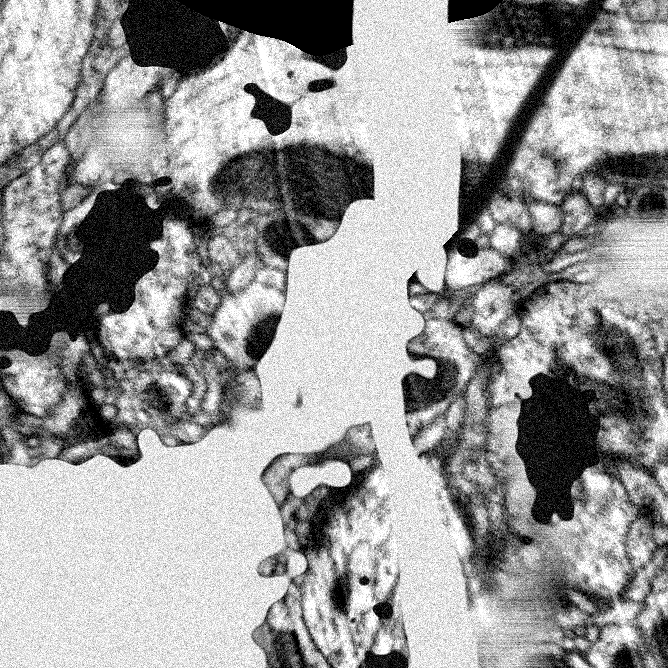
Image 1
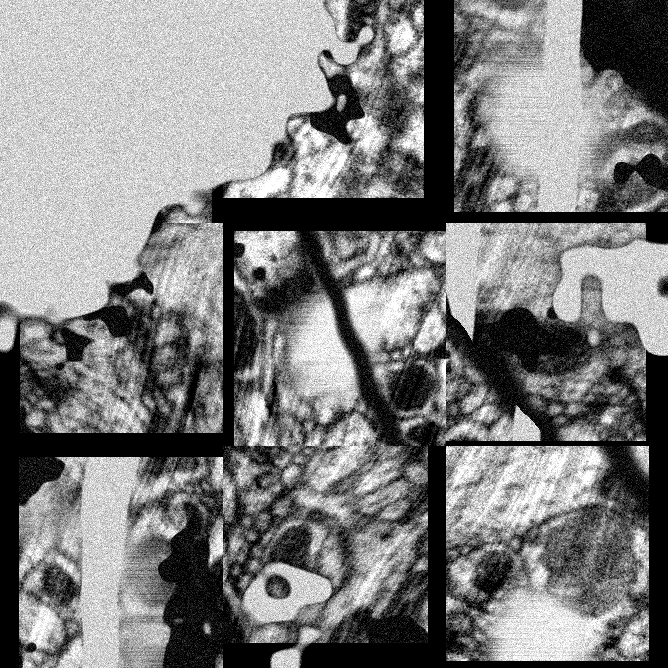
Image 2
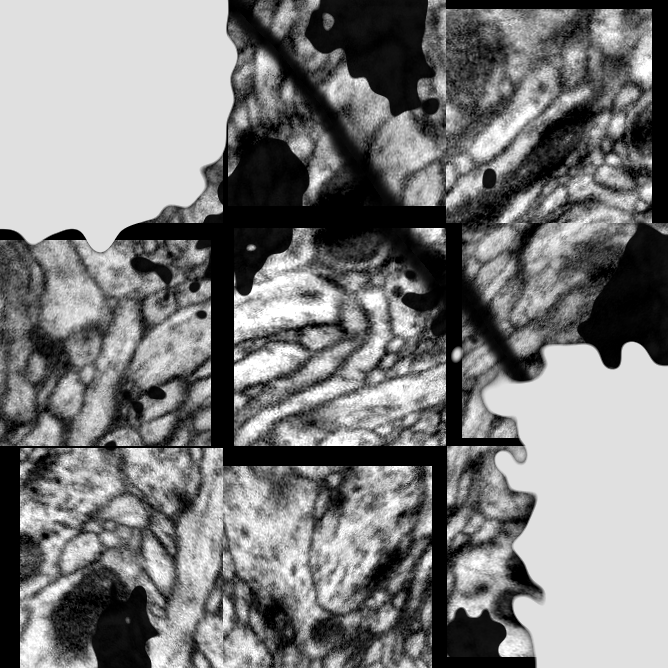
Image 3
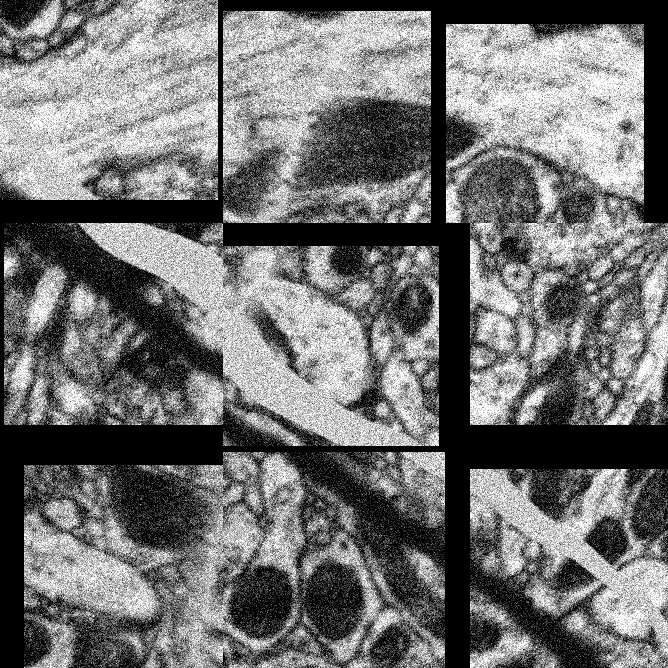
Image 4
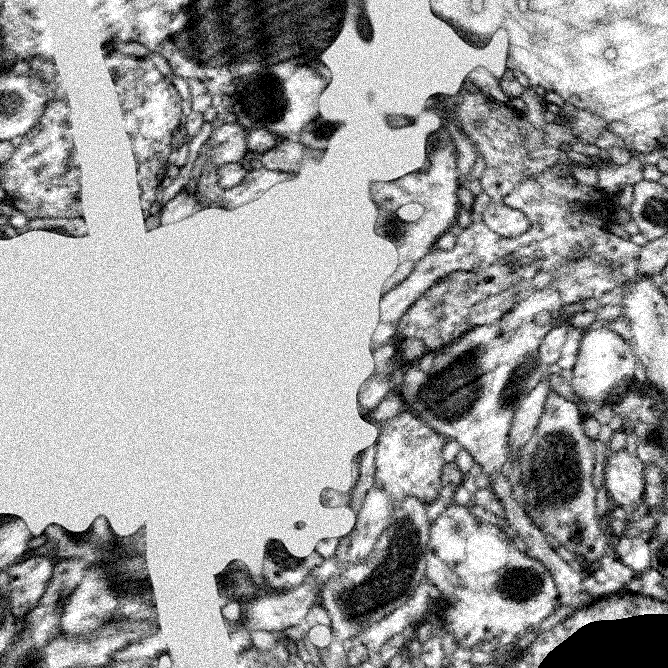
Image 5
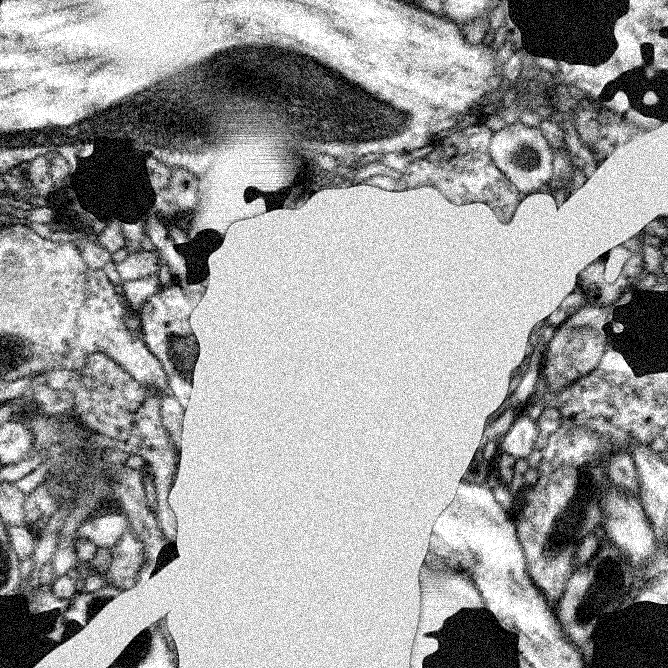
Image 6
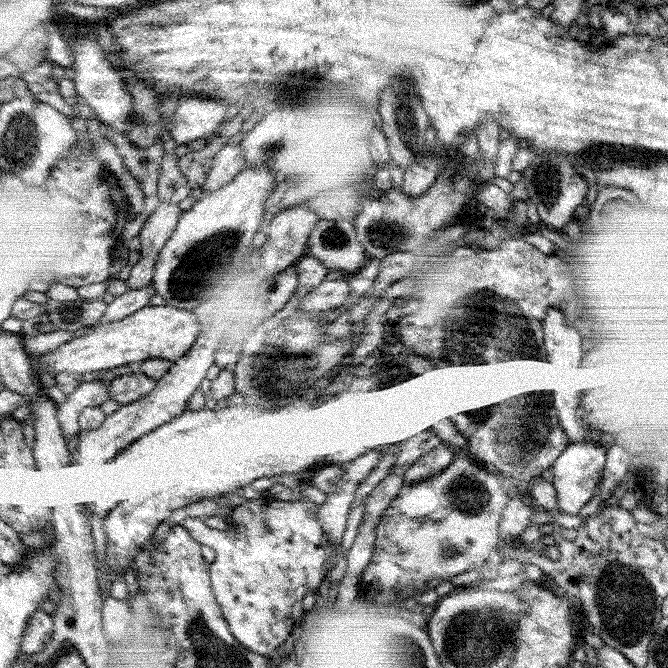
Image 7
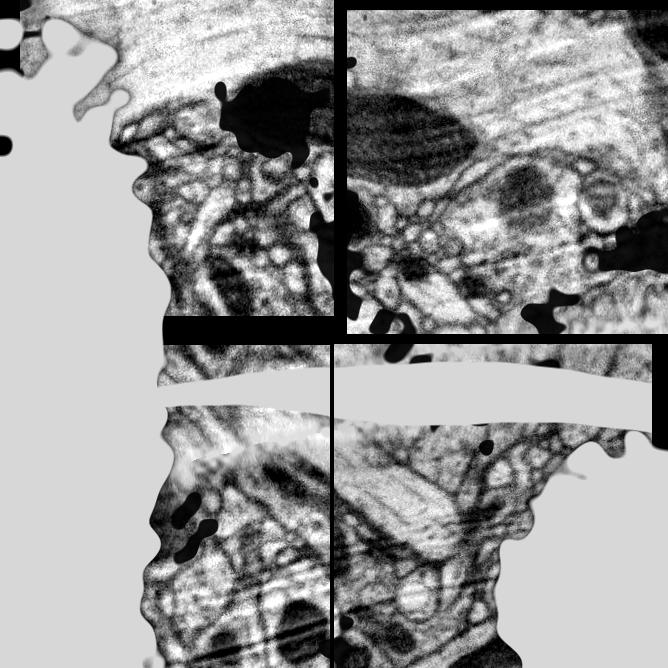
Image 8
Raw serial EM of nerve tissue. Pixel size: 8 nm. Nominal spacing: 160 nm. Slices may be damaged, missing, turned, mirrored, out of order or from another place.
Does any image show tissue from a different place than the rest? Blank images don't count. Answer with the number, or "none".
none

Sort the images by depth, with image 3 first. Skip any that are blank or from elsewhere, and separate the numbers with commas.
3, 7, 1, 6, 5, 8, 4, 2

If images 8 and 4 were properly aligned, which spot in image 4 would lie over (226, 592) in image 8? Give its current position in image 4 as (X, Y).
(263, 549)

